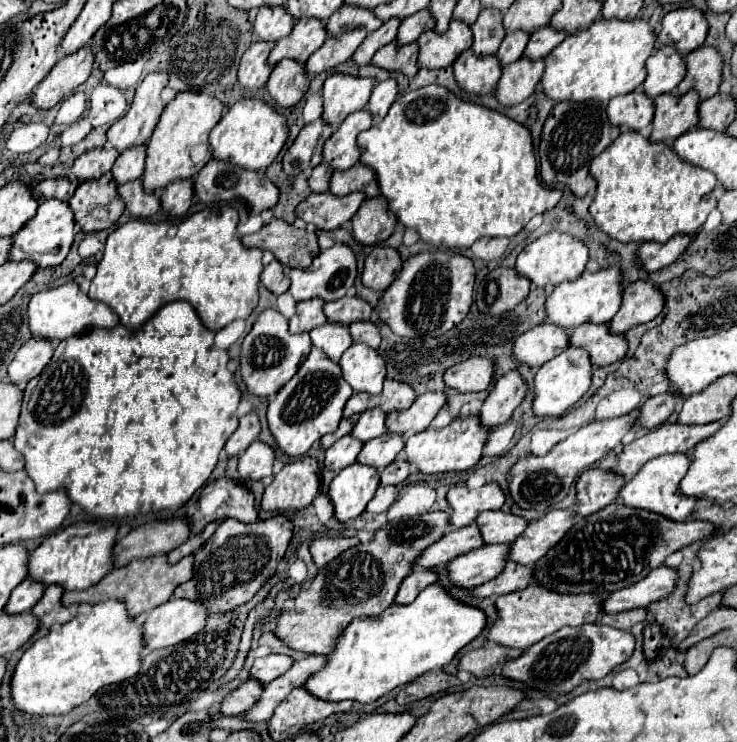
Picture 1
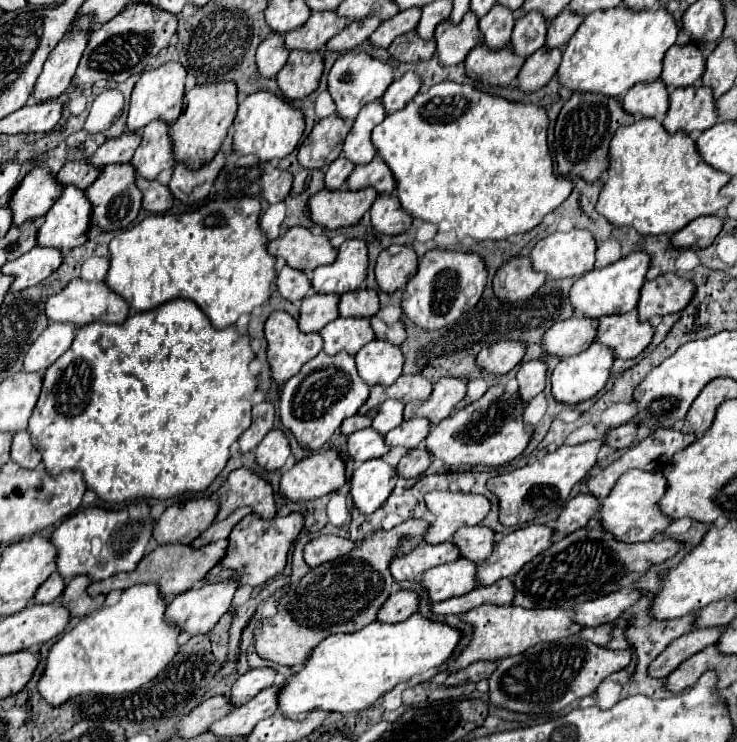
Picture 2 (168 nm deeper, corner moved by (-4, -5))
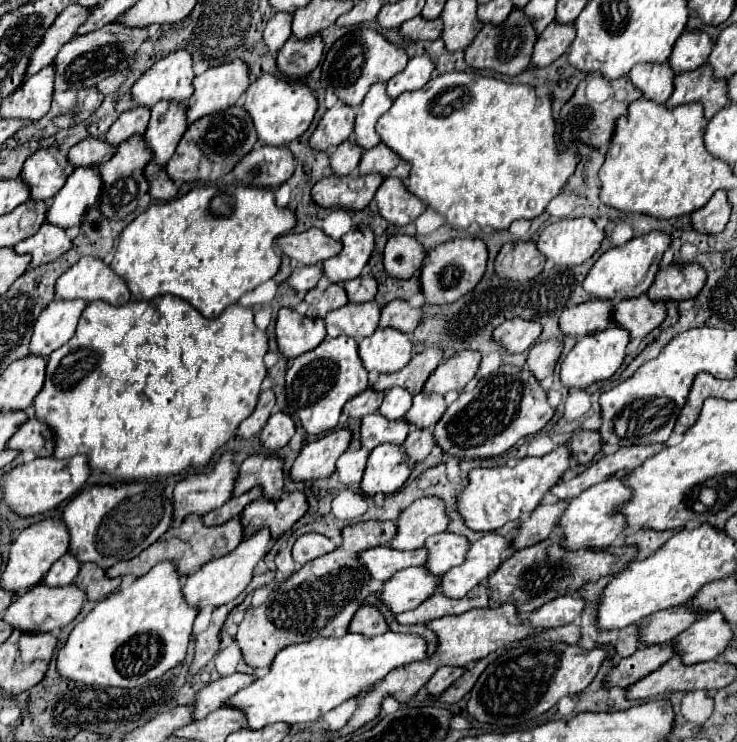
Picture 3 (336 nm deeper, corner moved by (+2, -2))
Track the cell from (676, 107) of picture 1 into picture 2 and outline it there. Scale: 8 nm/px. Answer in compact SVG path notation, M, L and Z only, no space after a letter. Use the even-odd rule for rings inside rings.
M701 85L681 87L669 93L669 111L663 119L667 133L685 131L687 135L703 133L717 123L715 99L711 89Z

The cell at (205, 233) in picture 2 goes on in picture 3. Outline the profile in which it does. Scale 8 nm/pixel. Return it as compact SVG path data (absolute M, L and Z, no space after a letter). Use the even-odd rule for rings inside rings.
M235 184L235 200L231 206L223 202L217 206L219 200L219 186L195 186L185 196L151 204L149 210L139 214L123 232L117 244L115 258L111 268L127 280L131 294L137 300L149 300L161 294L173 294L187 300L193 308L197 308L203 316L215 318L233 302L253 290L255 286L271 280L279 266L281 256L275 252L275 238L289 232L297 224L297 216L289 208L281 208L275 202L275 188L249 188L245 184Z

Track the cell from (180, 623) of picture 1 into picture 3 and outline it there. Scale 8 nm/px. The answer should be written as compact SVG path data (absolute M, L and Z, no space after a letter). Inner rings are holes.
M261 528L257 530L251 538L243 540L235 550L231 550L229 554L217 558L217 560L211 560L207 562L205 566L201 566L199 570L191 572L187 576L187 582L183 586L183 592L185 592L185 600L195 606L197 610L213 604L213 606L221 606L221 604L227 604L229 600L237 598L251 582L253 578L253 570L257 566L257 562L261 558L267 556L271 548L271 534L269 534L269 528Z

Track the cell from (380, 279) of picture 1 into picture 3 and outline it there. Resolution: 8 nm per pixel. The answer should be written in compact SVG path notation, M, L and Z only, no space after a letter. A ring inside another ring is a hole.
M395 234L389 238L383 254L383 264L387 274L395 278L411 278L421 270L427 250L415 236Z

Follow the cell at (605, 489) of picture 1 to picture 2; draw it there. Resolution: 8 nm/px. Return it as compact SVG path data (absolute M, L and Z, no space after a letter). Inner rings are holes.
M587 491L579 493L565 505L563 513L559 515L557 525L555 525L555 537L561 539L561 537L585 527L589 523L589 519L597 513L599 513L599 499Z

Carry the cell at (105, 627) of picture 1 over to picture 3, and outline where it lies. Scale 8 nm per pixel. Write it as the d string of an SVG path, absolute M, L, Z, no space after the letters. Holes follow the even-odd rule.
M161 562L153 566L145 576L139 576L129 588L117 590L103 598L83 622L79 622L67 638L67 644L59 650L57 668L63 678L81 682L87 686L117 686L135 688L163 676L167 670L183 662L197 618L197 608L189 606L183 598L183 582L177 566Z

